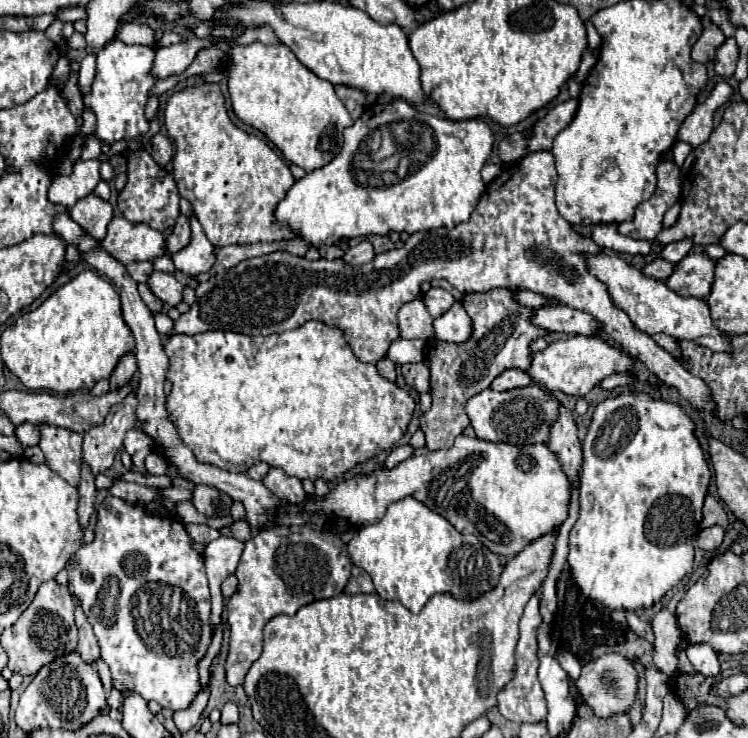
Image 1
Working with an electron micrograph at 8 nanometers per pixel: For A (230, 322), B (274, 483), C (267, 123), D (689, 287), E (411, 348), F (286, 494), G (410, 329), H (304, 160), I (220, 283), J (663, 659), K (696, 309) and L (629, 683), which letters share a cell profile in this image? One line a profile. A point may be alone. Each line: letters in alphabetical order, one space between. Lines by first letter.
A I
B F
C H
D
E
G
J
K
L

